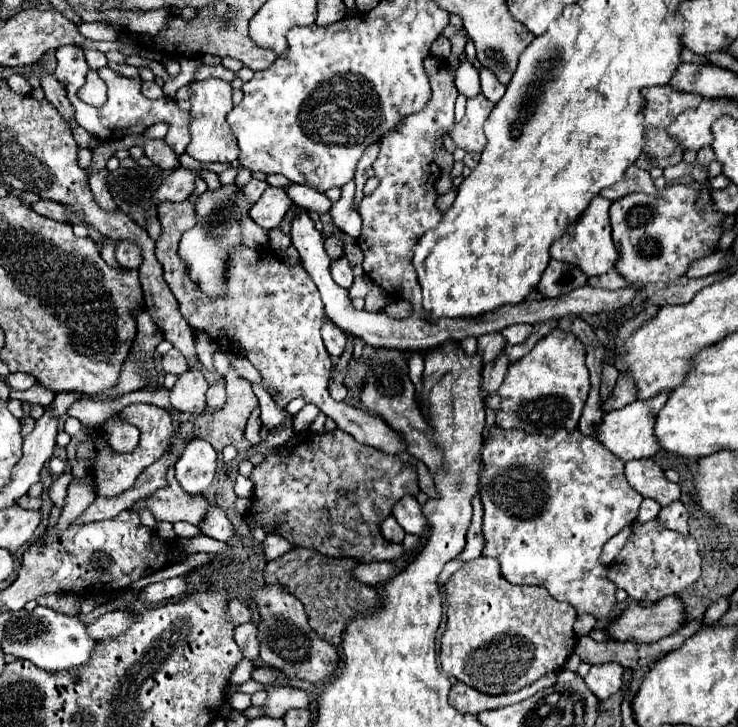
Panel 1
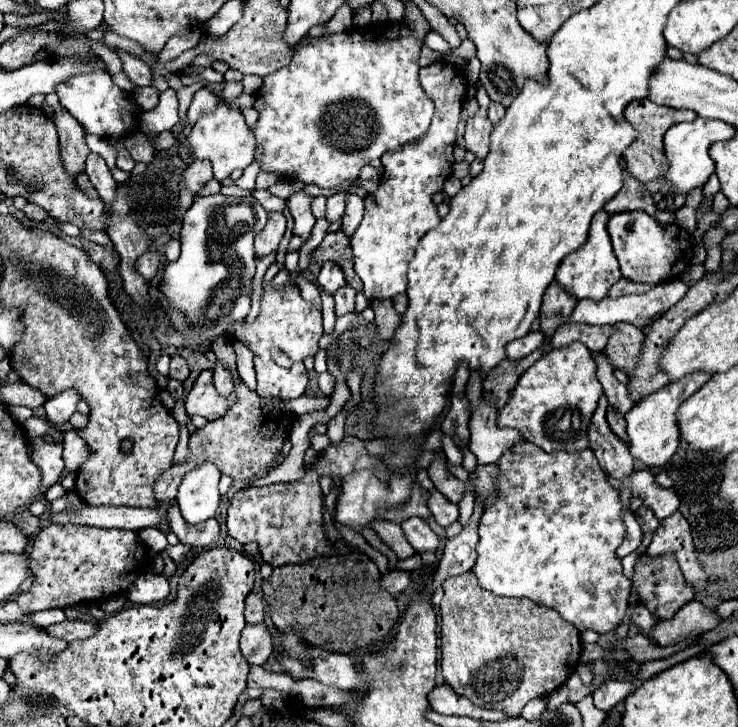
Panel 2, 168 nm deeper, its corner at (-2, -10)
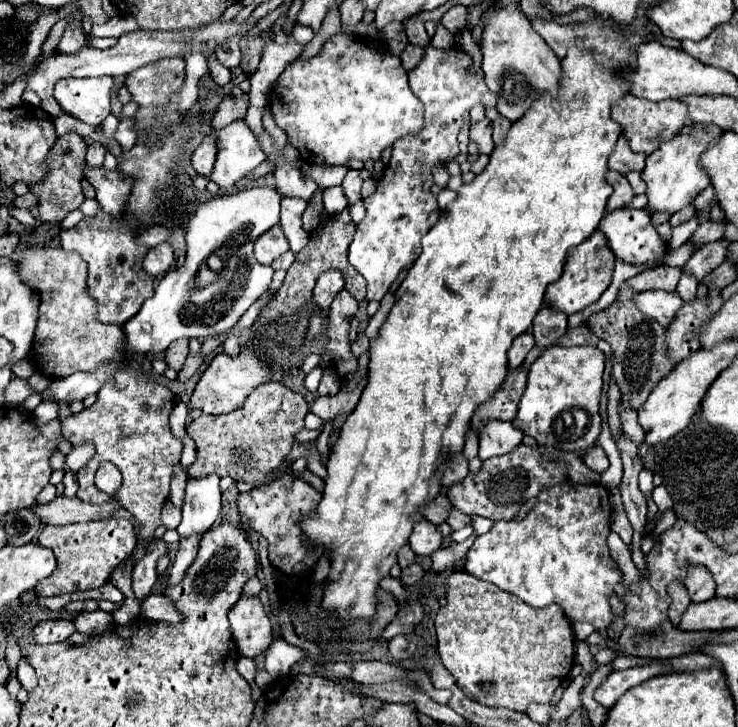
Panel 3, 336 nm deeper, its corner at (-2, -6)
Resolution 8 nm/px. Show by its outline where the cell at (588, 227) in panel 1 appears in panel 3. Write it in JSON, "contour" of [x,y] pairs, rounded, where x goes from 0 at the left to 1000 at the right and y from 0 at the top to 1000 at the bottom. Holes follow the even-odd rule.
{"contour":[[[805,316],[805,322],[797,330],[791,330],[786,338],[780,338],[772,347],[770,360],[764,363],[762,380],[753,388],[748,388],[740,399],[740,415],[756,426],[764,426],[767,432],[791,426],[794,421],[805,418],[818,404],[818,399],[827,393],[832,360],[835,360],[835,352],[824,338],[821,325],[813,316]]]}

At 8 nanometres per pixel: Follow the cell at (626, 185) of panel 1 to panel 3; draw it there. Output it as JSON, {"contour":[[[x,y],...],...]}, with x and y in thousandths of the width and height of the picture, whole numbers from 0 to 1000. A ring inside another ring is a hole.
{"contour":[[[827,234],[821,242],[824,242],[824,250],[827,250],[829,259],[832,259],[832,267],[824,272],[821,292],[829,292],[829,289],[837,289],[837,286],[851,283],[862,267],[856,264],[856,259],[854,259],[848,242],[840,239],[840,237],[832,237],[832,234]]]}

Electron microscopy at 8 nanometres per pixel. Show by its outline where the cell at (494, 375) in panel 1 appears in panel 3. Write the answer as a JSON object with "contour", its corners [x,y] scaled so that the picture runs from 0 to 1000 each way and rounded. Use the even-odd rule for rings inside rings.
{"contour":[[[659,578],[650,594],[653,594],[650,622],[648,622],[650,633],[688,624],[702,611],[707,611],[707,602],[710,602],[707,591],[696,589],[694,580],[680,580],[680,578]]]}

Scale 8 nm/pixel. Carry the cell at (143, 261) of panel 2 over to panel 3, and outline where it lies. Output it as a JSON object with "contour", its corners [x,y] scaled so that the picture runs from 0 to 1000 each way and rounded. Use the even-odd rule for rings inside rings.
{"contour":[[[228,333],[203,341],[198,355],[195,355],[195,371],[203,380],[220,380],[233,366],[236,366],[236,344],[233,344],[233,338]]]}

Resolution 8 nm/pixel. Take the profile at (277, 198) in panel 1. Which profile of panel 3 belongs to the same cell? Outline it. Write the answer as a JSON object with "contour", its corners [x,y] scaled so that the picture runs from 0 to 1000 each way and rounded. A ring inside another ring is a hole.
{"contour":[[[379,308],[358,319],[344,336],[344,352],[352,363],[369,363],[369,358],[385,349],[388,344],[390,344],[390,330],[385,327]]]}

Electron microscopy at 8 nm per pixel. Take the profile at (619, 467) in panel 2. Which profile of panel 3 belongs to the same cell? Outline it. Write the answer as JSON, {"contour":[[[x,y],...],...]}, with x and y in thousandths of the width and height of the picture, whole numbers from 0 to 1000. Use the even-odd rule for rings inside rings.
{"contour":[[[840,669],[827,674],[827,696],[829,696],[829,729],[846,743],[846,748],[856,746],[856,724],[851,715],[851,707],[846,702],[843,693],[843,680],[840,680]]]}

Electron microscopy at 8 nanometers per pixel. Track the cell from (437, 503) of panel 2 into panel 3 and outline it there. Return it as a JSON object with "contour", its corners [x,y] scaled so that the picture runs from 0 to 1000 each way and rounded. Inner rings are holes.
{"contour":[[[612,699],[610,702],[610,710],[607,710],[607,715],[604,715],[615,729],[621,729],[621,726],[626,726],[626,724],[631,724],[631,721],[637,721],[637,710],[631,710],[631,707],[626,707],[623,702],[618,702],[618,699]]]}

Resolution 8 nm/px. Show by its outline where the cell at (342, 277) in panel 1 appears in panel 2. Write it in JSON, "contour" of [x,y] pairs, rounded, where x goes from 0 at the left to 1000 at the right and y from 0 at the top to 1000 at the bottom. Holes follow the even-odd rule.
{"contour":[[[472,391],[466,396],[461,396],[455,404],[453,404],[453,413],[455,413],[455,435],[466,435],[472,429],[480,429],[480,410],[482,410],[482,399],[474,396]]]}

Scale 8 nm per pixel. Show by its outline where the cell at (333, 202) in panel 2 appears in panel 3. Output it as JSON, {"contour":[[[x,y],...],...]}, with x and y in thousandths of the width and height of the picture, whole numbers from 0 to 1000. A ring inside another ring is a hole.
{"contour":[[[472,234],[469,245],[463,250],[463,261],[466,261],[466,270],[472,272],[474,281],[480,281],[480,278],[488,275],[488,256],[491,256],[488,237],[485,234]]]}

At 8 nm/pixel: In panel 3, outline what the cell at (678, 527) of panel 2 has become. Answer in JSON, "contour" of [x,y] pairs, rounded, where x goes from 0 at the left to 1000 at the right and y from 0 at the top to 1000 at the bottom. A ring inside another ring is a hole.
{"contour":[[[932,776],[932,790],[927,795],[927,806],[935,814],[938,828],[954,828],[970,820],[970,801],[954,779]]]}

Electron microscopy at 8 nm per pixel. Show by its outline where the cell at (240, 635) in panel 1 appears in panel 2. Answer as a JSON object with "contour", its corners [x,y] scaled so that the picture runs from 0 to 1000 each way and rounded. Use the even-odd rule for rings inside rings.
{"contour":[[[333,858],[328,867],[328,880],[325,880],[325,894],[336,913],[360,913],[360,908],[369,900],[369,875],[360,864],[360,858]]]}

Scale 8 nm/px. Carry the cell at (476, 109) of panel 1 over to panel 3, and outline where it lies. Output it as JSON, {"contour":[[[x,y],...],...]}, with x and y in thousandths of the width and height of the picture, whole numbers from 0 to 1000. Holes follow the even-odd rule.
{"contour":[[[656,162],[656,165],[637,173],[637,193],[648,198],[650,212],[664,212],[667,209],[669,195],[667,195],[667,176],[664,176],[661,162]]]}

